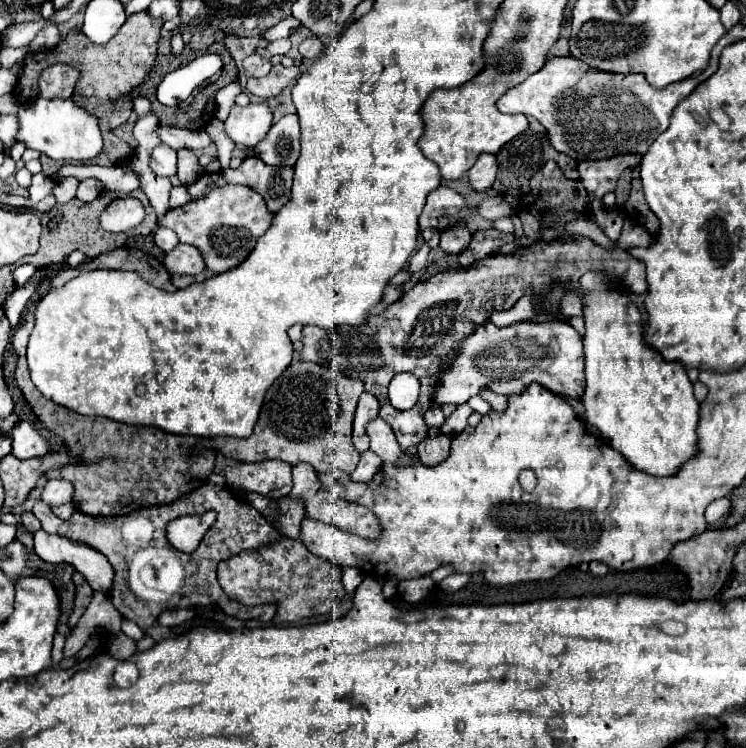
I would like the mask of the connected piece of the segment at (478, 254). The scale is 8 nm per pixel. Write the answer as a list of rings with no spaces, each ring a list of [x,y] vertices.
[[[496,229],[478,231],[478,233],[474,233],[474,237],[470,241],[470,247],[458,257],[458,265],[462,269],[466,269],[466,267],[474,265],[476,261],[498,253],[504,243],[512,243],[512,235],[504,235]]]

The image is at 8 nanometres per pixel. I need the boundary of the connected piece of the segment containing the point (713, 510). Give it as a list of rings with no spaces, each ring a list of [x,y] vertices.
[[[720,499],[720,501],[714,501],[708,505],[706,509],[706,521],[708,525],[716,525],[730,509],[730,499]]]

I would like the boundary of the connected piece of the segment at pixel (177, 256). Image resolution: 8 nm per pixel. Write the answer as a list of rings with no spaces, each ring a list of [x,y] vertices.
[[[178,245],[164,257],[164,267],[174,275],[196,275],[206,269],[202,253],[190,245]]]

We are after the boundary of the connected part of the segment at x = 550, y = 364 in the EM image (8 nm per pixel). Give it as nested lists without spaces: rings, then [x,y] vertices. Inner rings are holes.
[[[524,321],[508,327],[496,327],[494,323],[482,323],[478,325],[466,339],[462,339],[456,347],[454,359],[438,373],[436,389],[432,395],[434,405],[464,405],[470,397],[480,395],[482,389],[490,389],[500,395],[520,395],[530,383],[540,383],[554,395],[566,395],[570,399],[580,399],[584,393],[584,358],[582,351],[582,337],[576,333],[574,327],[570,327],[566,321]]]

